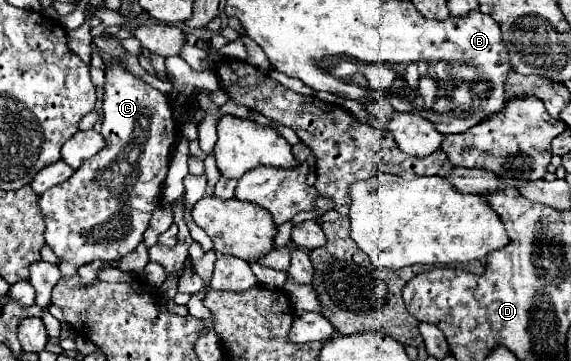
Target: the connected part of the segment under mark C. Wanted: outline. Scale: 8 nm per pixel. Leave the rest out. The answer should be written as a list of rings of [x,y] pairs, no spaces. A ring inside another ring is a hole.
[[[96,39],[94,45],[108,53],[114,61],[112,65],[104,67],[106,75],[106,97],[104,97],[104,121],[102,121],[102,135],[106,139],[106,147],[92,159],[88,159],[70,179],[66,179],[60,185],[54,185],[46,193],[40,195],[40,209],[46,221],[46,243],[48,247],[62,257],[62,263],[58,265],[60,273],[64,277],[76,275],[78,267],[92,261],[118,261],[124,255],[132,253],[138,243],[142,241],[144,231],[148,229],[148,221],[152,211],[160,205],[160,191],[168,173],[168,161],[172,155],[172,143],[178,139],[178,123],[174,119],[174,111],[170,107],[170,101],[164,93],[142,81],[140,77],[134,77],[120,65],[126,49],[120,45],[118,39]],[[120,191],[128,191],[126,197],[120,197]]]

